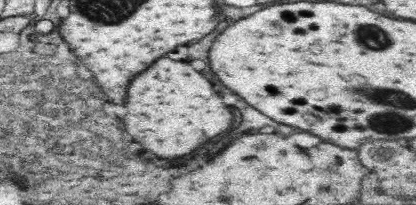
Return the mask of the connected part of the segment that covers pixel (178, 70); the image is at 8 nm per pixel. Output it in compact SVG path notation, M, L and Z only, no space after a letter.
M159 58L147 72L139 74L139 78L131 82L125 110L125 130L139 138L145 152L161 158L185 156L213 136L229 130L233 124L231 108L223 106L221 96L213 92L213 84L195 72L191 64L169 58Z

